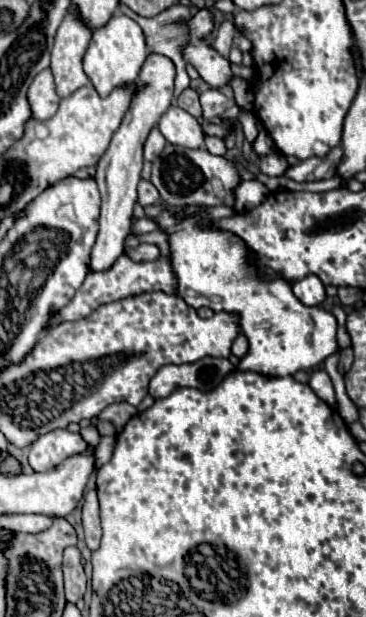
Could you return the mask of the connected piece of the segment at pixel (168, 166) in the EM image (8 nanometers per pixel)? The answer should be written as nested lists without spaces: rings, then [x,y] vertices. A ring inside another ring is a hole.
[[[167,143],[151,167],[151,183],[161,193],[163,203],[173,205],[173,207],[185,207],[185,205],[197,205],[197,203],[207,205],[207,199],[213,197],[213,193],[209,193],[213,189],[213,185],[211,185],[213,177],[217,177],[221,181],[223,189],[227,191],[227,197],[223,203],[233,205],[233,189],[241,183],[241,179],[239,179],[237,167],[231,161],[227,161],[225,157],[211,155],[203,147],[193,151],[193,149],[185,149],[185,147]]]

